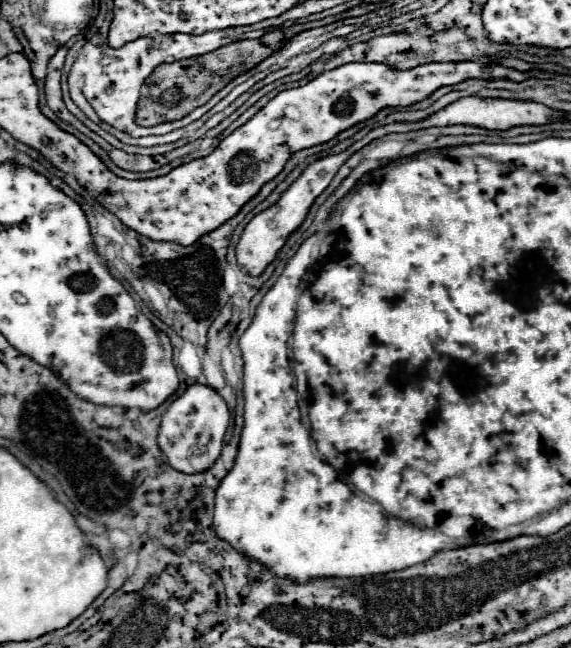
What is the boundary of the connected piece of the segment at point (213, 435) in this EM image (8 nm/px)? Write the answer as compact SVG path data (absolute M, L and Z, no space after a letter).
M195 383L181 397L177 397L165 411L157 443L173 469L187 475L201 473L207 471L219 459L227 425L229 425L229 409L223 397L215 389Z

